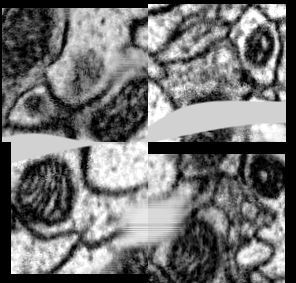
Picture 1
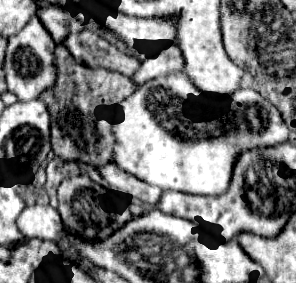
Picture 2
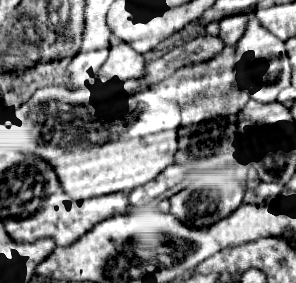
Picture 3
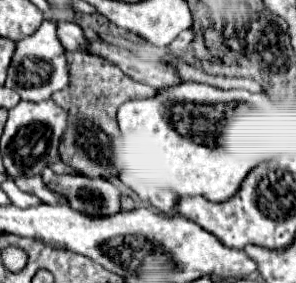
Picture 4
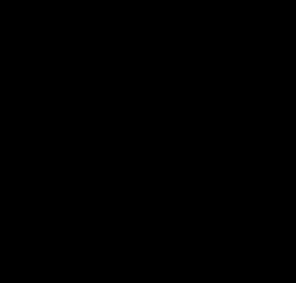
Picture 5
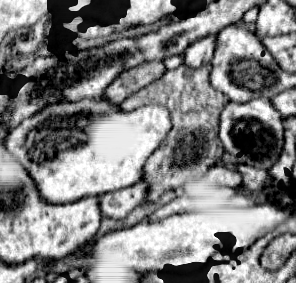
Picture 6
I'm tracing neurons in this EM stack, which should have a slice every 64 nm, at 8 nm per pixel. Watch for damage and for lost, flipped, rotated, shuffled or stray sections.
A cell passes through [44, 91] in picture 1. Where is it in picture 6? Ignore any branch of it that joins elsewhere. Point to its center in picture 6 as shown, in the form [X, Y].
[77, 149]

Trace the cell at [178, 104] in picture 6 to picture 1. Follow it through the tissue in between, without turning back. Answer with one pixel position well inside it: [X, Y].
[207, 89]

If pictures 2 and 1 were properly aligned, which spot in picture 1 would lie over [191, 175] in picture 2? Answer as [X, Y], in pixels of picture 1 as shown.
[116, 172]

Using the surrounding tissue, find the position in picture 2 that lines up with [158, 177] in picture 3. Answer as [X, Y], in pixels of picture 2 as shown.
[137, 177]

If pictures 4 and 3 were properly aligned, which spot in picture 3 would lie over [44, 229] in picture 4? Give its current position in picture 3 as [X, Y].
[251, 229]

